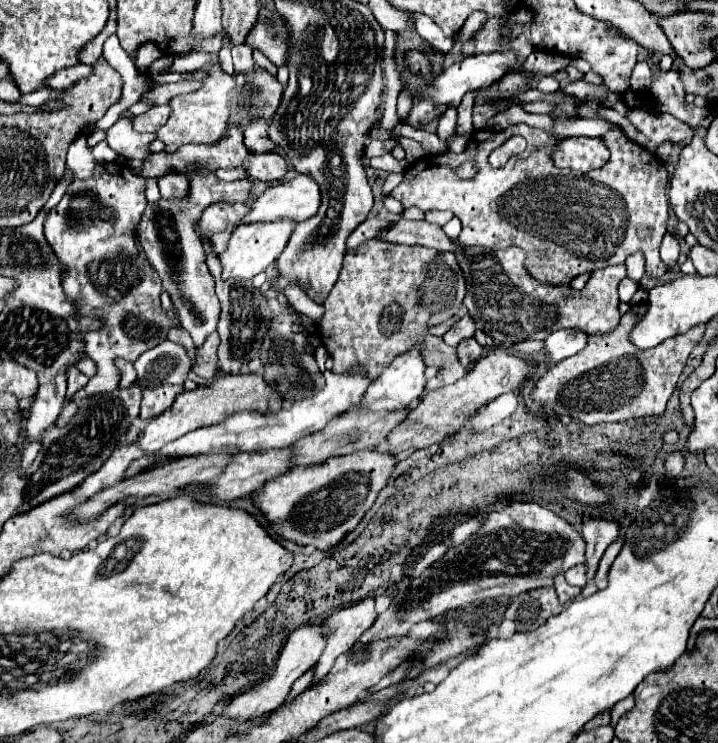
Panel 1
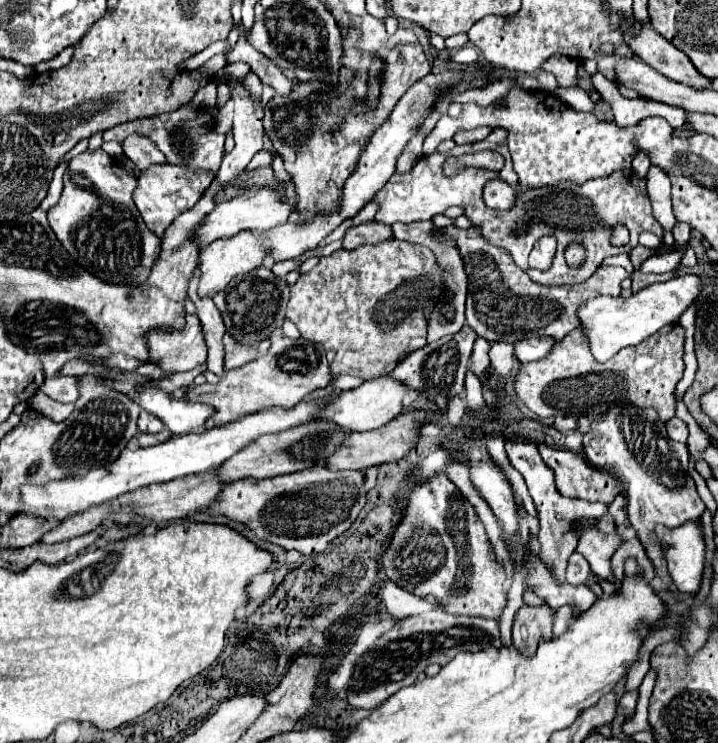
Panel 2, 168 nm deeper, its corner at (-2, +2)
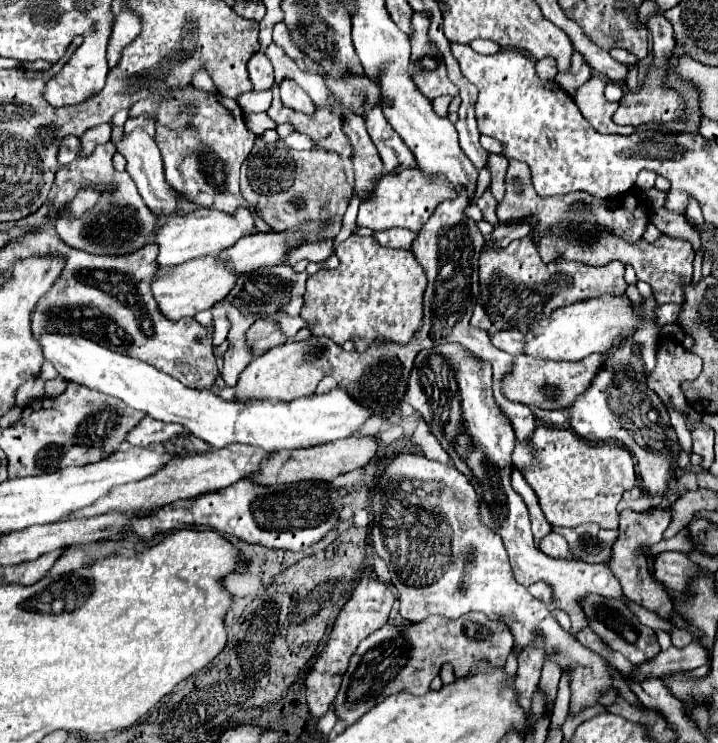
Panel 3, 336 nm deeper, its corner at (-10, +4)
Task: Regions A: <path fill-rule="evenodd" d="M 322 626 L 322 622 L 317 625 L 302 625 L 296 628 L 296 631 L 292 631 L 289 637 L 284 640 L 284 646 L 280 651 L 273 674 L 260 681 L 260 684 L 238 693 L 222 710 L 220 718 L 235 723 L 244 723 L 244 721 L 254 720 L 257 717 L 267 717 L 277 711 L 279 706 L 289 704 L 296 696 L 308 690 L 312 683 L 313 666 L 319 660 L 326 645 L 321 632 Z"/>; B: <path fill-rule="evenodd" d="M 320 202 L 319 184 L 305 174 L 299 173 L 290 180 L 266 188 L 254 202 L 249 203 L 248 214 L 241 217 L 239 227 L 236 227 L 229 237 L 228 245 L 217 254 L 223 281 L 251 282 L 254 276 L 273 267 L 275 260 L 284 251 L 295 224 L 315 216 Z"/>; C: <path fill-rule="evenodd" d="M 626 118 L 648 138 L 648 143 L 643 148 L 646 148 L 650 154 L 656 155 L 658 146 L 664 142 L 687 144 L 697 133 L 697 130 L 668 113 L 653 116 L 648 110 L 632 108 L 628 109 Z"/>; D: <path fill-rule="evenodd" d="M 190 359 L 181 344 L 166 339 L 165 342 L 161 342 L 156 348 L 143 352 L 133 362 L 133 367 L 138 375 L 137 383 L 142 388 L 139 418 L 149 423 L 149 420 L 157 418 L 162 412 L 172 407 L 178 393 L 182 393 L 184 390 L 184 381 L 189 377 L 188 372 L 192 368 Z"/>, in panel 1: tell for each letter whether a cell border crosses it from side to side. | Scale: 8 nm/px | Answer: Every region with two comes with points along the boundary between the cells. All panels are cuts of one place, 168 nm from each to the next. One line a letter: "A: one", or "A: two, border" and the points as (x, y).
A: two, border (311, 670), (306, 671), (291, 686), (289, 693), (283, 701), (284, 704)
B: two, border (295, 223), (290, 219), (280, 219), (272, 222), (240, 224)
C: one
D: one

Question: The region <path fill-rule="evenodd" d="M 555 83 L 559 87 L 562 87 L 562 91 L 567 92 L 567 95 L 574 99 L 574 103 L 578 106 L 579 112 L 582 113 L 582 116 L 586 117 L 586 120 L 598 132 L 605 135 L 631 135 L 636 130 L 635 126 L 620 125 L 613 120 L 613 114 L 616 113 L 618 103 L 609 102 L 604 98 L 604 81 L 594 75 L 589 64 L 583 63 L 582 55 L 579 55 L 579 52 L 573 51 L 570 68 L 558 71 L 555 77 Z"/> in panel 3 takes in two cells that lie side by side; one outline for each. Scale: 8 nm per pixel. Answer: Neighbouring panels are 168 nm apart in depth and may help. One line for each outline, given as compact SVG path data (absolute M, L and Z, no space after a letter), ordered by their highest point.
M573 51L570 60L570 68L558 71L555 77L555 83L562 87L562 91L567 92L571 98L575 97L578 88L593 78L593 71L589 64L583 63L582 55Z
M593 75L590 81L578 88L572 99L582 116L590 122L598 132L605 135L631 135L636 128L631 125L620 125L613 120L618 108L617 102L609 102L604 98L605 83Z

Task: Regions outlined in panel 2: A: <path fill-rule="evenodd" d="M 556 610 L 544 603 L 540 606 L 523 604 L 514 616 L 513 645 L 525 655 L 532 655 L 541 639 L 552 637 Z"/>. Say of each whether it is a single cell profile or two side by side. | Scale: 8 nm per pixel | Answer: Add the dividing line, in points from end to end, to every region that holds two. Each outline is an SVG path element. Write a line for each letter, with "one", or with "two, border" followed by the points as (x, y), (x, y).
A: one

